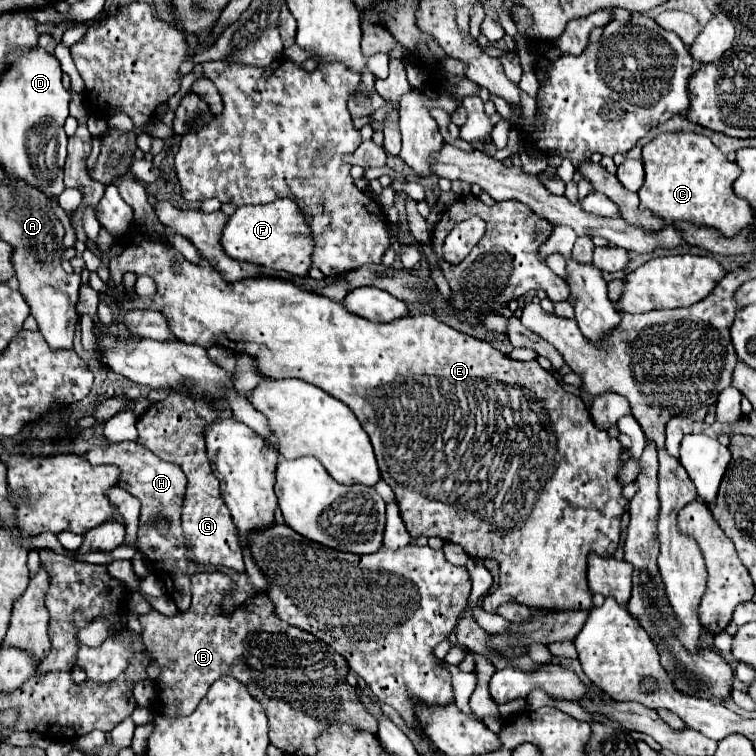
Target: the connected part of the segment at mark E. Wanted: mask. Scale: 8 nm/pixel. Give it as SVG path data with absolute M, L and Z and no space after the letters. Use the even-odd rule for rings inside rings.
M130 225L130 229L120 237L122 241L122 253L110 257L110 271L114 287L122 283L124 273L136 273L136 275L150 275L156 283L156 293L150 297L130 297L130 295L118 295L114 301L122 309L154 309L160 313L166 313L166 321L170 321L170 331L174 331L174 337L184 343L198 343L204 349L210 349L212 345L226 347L234 351L236 355L244 353L254 359L254 367L260 375L270 379L286 379L296 377L306 383L312 383L326 391L328 395L336 397L344 405L348 405L358 421L362 423L364 431L368 433L382 479L392 487L396 499L400 501L400 513L406 523L406 529L410 537L440 537L442 541L460 545L468 557L472 559L496 559L500 565L500 587L498 591L490 593L482 601L482 609L494 613L502 603L522 603L530 605L534 609L542 611L566 611L566 609L592 609L592 593L586 583L586 559L590 553L596 553L600 557L612 557L616 553L618 541L620 541L620 521L628 507L628 499L622 495L622 485L618 483L618 473L622 467L622 445L618 439L610 437L606 431L600 431L594 427L592 417L584 405L584 401L568 391L562 389L558 379L544 371L538 361L512 361L510 357L502 355L498 349L494 349L490 343L474 339L470 335L464 335L442 321L434 319L432 315L418 315L418 317L402 317L392 323L372 323L364 317L356 317L342 309L340 303L306 291L292 281L262 275L262 277L246 277L246 281L236 281L234 285L228 285L222 275L200 255L200 263L188 261L180 251L168 247L162 241L154 241L152 237L146 237L142 241L134 241L136 225Z

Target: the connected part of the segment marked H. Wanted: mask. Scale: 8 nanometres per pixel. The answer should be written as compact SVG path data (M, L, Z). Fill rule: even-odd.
M124 441L118 445L104 445L94 447L84 455L90 465L116 465L120 469L118 487L126 489L130 495L138 497L142 503L140 511L140 529L138 529L138 543L140 553L144 555L146 563L150 563L152 571L158 575L160 581L166 581L166 593L176 603L180 611L190 607L190 575L198 569L188 569L190 561L186 551L186 539L182 531L182 503L186 491L186 475L184 471L168 461L162 461L150 449L140 443ZM182 555L182 557L180 557Z

